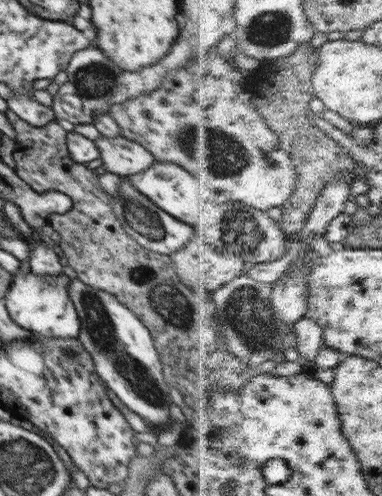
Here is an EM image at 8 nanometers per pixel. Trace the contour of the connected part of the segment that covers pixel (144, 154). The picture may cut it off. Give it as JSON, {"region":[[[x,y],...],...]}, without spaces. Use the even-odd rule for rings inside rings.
{"region":[[[123,135],[101,136],[94,140],[105,170],[121,177],[143,172],[155,164],[153,154],[143,145]]]}

